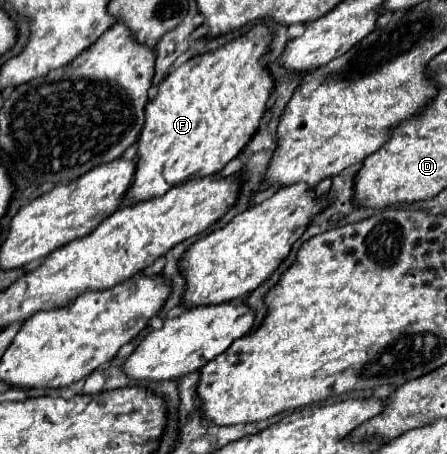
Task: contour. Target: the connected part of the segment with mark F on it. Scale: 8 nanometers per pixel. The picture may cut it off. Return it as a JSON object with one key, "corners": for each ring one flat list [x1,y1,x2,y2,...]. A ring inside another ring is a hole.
{"corners":[[258,22,246,34,234,38,218,50,190,58,164,78,164,82,158,86,158,94,146,104,146,122,138,138,136,176,126,194,128,202,162,196,174,184,186,182,194,176,216,174,244,150,264,118,266,102,274,88,272,74,260,64,272,40,274,34,270,32,268,24]]}

